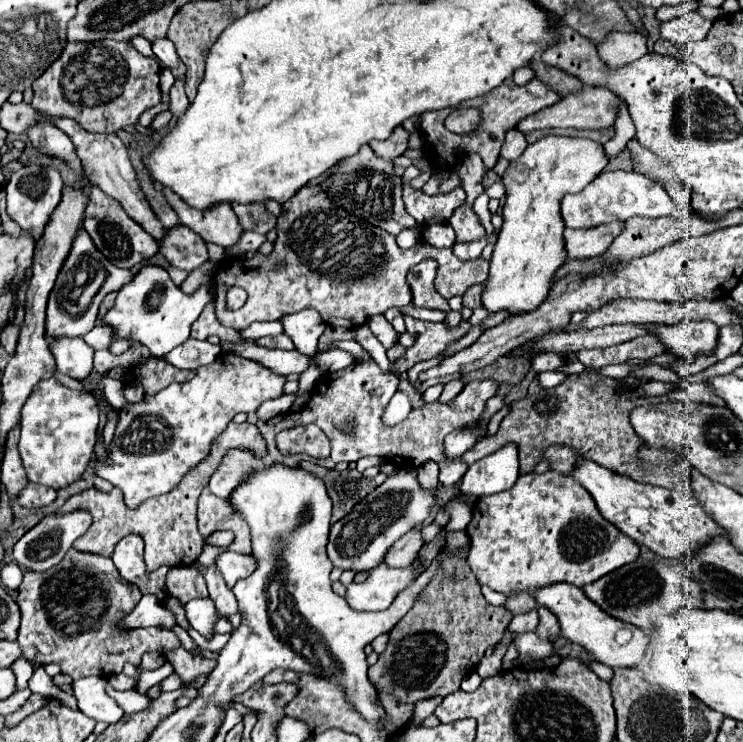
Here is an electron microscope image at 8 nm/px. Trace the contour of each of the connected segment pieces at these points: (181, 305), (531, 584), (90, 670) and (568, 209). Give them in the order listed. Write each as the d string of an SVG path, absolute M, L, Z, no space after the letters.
M144 266L136 274L136 280L118 292L116 304L106 312L102 322L116 330L116 340L140 342L150 348L152 356L164 356L188 340L190 326L198 320L210 300L214 300L214 284L202 284L194 294L184 294L174 286L164 268Z
M554 470L520 476L510 490L478 498L472 506L472 520L466 534L470 536L468 562L472 572L480 584L490 586L504 596L534 592L558 582L568 582L582 588L600 580L612 570L634 562L640 554L640 548L632 538L624 536L614 524L608 524L608 520L600 516L590 492L578 480L574 480L572 474L560 474Z
M70 548L64 560L58 566L50 568L48 572L24 574L22 586L18 590L18 608L22 618L18 630L18 642L22 646L22 654L24 658L42 666L54 662L62 668L64 674L70 674L74 680L78 680L84 676L120 674L126 662L138 666L144 652L168 654L172 648L178 648L180 646L178 636L164 628L136 628L128 632L118 630L118 622L130 612L130 608L134 608L138 600L140 600L140 590L118 574L110 558L88 556L86 552L76 552L74 548Z
M604 172L596 176L582 192L578 194L566 194L562 200L562 218L566 228L594 228L600 224L608 224L612 220L628 220L632 216L644 216L644 218L658 218L658 216L670 216L678 212L680 206L672 202L668 192L652 182L650 178L638 174L638 172Z

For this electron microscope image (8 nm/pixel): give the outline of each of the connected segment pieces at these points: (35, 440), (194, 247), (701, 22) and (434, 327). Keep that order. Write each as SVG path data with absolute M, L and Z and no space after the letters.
M54 378L42 380L32 390L22 408L22 432L20 432L20 458L28 472L30 482L50 488L66 488L74 484L88 468L94 456L98 428L98 404L92 394L80 394L58 384Z
M186 226L168 230L164 236L164 244L160 244L160 252L172 266L186 272L192 272L208 260L206 242Z
M692 12L680 18L662 22L660 36L676 44L690 44L690 42L704 40L710 28L712 28L712 20L706 20L698 12Z
M406 318L406 328L408 328L408 332L416 334L416 344L412 348L408 348L402 358L396 360L396 368L400 372L410 370L416 362L422 362L422 360L428 360L428 358L440 354L450 342L464 336L464 332L468 332L470 324L462 322L458 328L450 330L450 326L446 326L444 322L432 324L432 322L422 322L422 320L418 322L418 320Z

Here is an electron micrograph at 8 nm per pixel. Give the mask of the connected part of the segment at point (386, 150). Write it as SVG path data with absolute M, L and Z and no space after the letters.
M400 126L400 128L396 128L396 130L392 132L390 138L386 138L386 140L372 140L372 142L370 142L370 148L372 148L378 156L382 156L382 158L386 158L386 160L392 160L392 158L402 156L402 154L406 152L406 148L408 148L408 136L410 136L410 134Z

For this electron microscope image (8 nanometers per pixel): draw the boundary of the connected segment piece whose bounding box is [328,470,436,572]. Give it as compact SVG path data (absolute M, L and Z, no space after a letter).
M400 470L396 476L386 478L384 484L376 488L376 492L368 494L348 516L340 518L330 528L328 540L328 558L334 566L352 572L370 572L374 570L390 550L390 546L402 538L412 528L420 526L434 506L436 498L432 490L424 490L418 484L416 470Z

